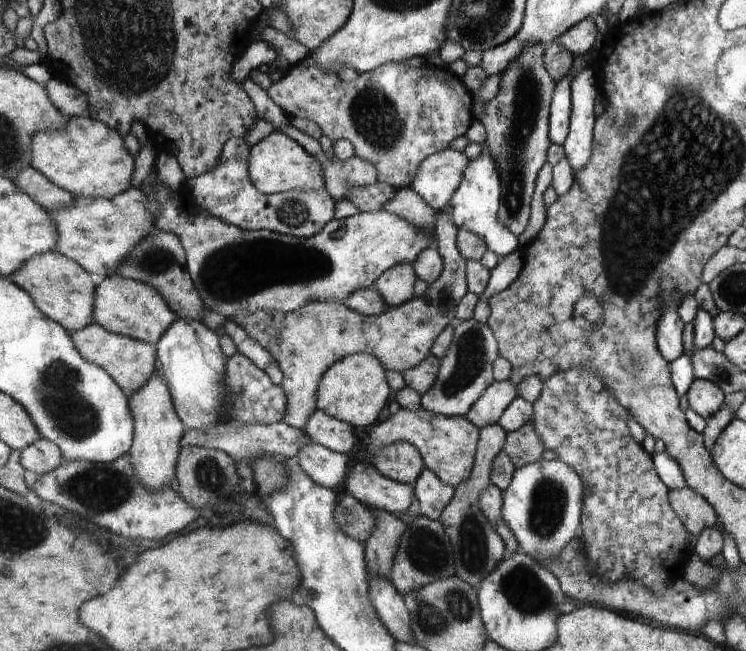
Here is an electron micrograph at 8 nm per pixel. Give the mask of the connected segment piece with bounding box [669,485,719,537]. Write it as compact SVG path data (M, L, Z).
M688 485L669 490L669 502L695 537L707 528L719 527L712 505Z

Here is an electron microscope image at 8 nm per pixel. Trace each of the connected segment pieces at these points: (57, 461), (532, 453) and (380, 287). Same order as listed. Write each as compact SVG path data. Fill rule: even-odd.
M41 436L22 451L21 464L25 470L44 476L56 470L62 464L63 458L61 447Z
M530 421L518 430L508 432L506 444L503 444L501 451L512 460L515 468L519 469L540 461L544 450L545 443L537 433L533 421Z
M404 262L382 273L373 287L386 300L388 307L397 307L413 297L416 284L417 276L413 264Z

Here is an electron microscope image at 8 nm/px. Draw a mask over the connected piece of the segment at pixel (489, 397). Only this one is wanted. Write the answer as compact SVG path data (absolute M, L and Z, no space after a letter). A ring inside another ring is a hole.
M510 380L494 381L472 404L465 417L475 423L478 428L496 425L505 410L518 397L518 390Z

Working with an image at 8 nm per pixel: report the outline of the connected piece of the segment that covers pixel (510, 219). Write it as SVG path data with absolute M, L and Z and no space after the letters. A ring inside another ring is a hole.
M526 46L522 56L501 75L498 96L486 103L486 112L479 122L486 130L486 146L493 154L500 176L500 206L498 222L512 231L514 236L524 234L531 212L535 180L544 164L550 147L550 104L556 82L544 68L546 46Z

